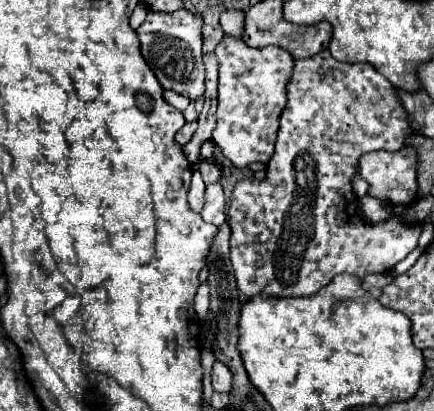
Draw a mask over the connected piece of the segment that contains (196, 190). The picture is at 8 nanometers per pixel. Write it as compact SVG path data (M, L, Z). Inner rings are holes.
M193 171L193 181L191 181L191 189L189 189L189 205L195 213L201 213L203 203L205 203L205 183L199 175L199 171Z

